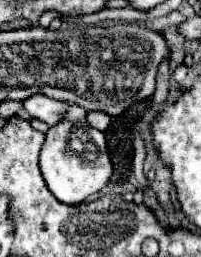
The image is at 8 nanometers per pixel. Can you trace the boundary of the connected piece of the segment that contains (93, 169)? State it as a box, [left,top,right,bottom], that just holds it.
[40,104,112,204]

